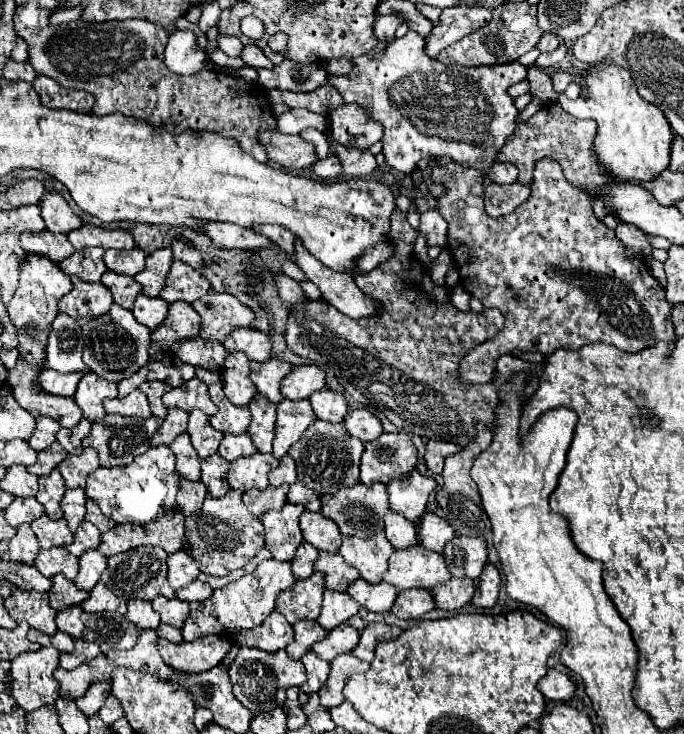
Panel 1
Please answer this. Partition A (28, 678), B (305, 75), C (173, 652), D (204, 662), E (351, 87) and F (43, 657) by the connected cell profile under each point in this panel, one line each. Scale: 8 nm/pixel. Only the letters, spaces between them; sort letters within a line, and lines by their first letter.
A F
B
C D
E

